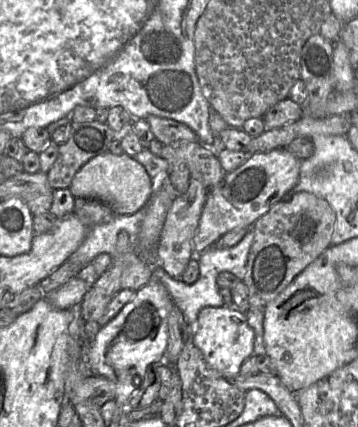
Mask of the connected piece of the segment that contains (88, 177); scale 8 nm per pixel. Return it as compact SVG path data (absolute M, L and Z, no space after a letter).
M107 152L83 165L73 177L69 189L75 198L98 199L109 205L114 213L128 215L148 203L152 196L152 178L132 156Z

